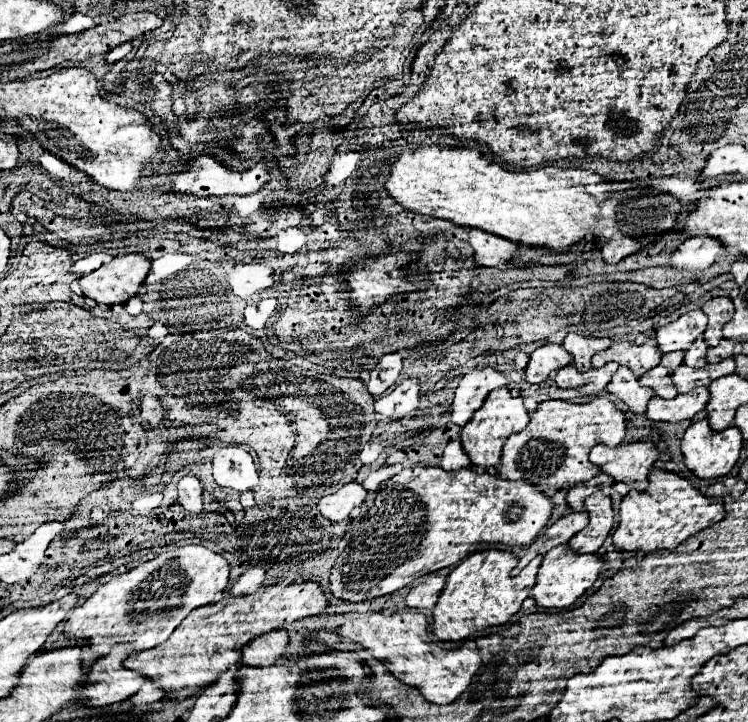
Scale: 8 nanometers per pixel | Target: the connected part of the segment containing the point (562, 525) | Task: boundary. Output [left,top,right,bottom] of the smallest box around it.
[516,511,588,571]

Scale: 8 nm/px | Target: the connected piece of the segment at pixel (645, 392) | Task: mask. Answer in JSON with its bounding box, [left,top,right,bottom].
[606,367,654,413]

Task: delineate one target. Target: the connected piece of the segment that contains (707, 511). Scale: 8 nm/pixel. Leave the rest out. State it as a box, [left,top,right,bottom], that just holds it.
[612,469,724,553]

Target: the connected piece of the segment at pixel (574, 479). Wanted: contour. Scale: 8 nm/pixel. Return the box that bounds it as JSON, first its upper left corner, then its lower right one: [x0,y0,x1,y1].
[500,397,624,489]

